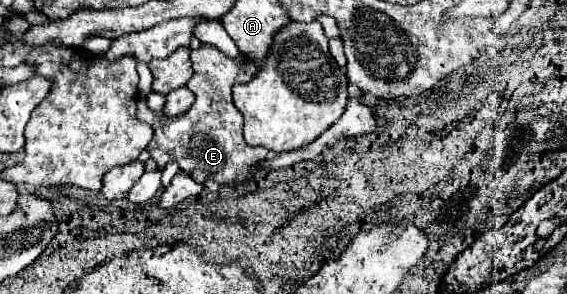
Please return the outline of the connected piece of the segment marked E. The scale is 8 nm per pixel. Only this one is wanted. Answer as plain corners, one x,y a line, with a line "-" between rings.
201,46
199,50
191,50
191,60
195,74
187,82
187,86
191,92
197,94
197,100
187,110
187,114
167,118
159,116
159,112
149,110
145,98
137,102
137,118
141,122
151,124
155,132
147,150
151,158
159,164
159,168
165,168
167,162
175,160
183,172
191,174
201,184
205,180
215,180
219,184
243,182
251,176
251,168
267,158
267,148
249,146
245,142
243,116
233,106
231,88
235,80
237,84
249,82
257,72
257,64
247,56
227,58
223,52
211,46

